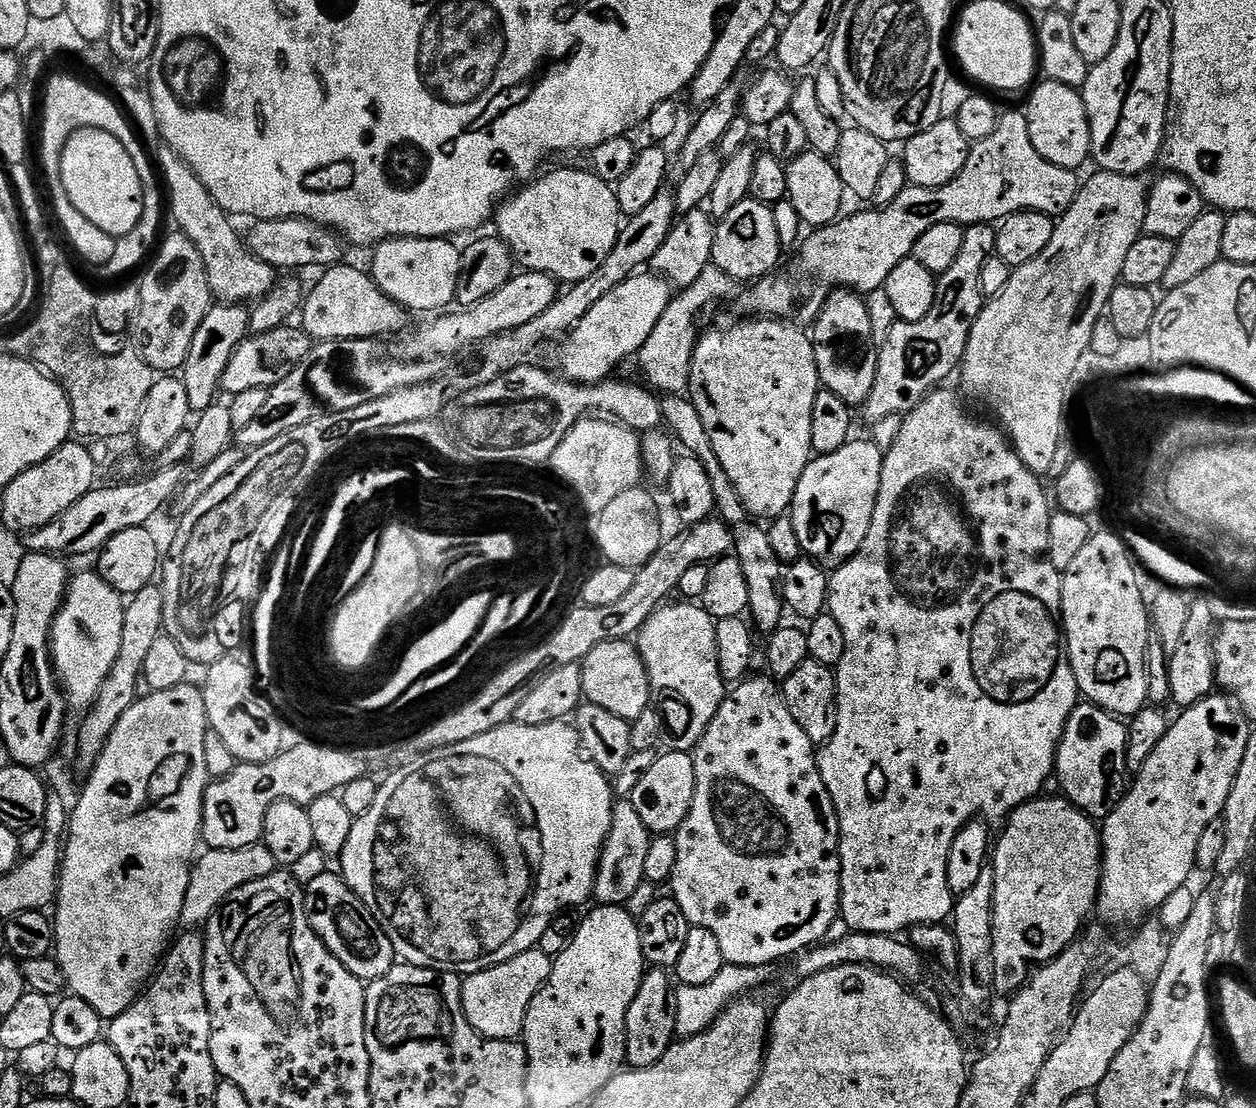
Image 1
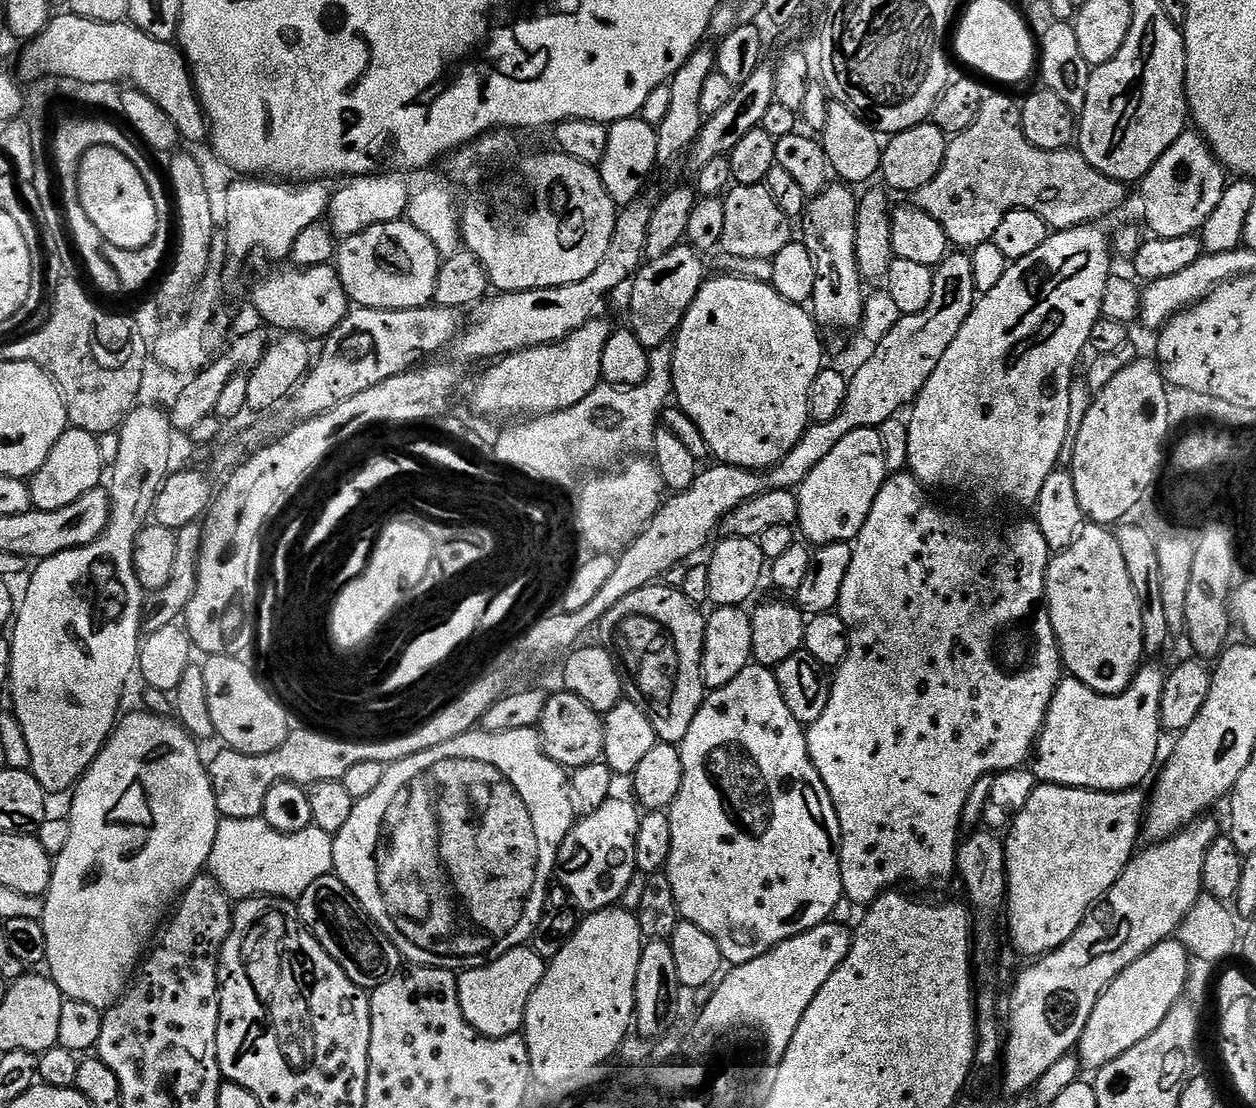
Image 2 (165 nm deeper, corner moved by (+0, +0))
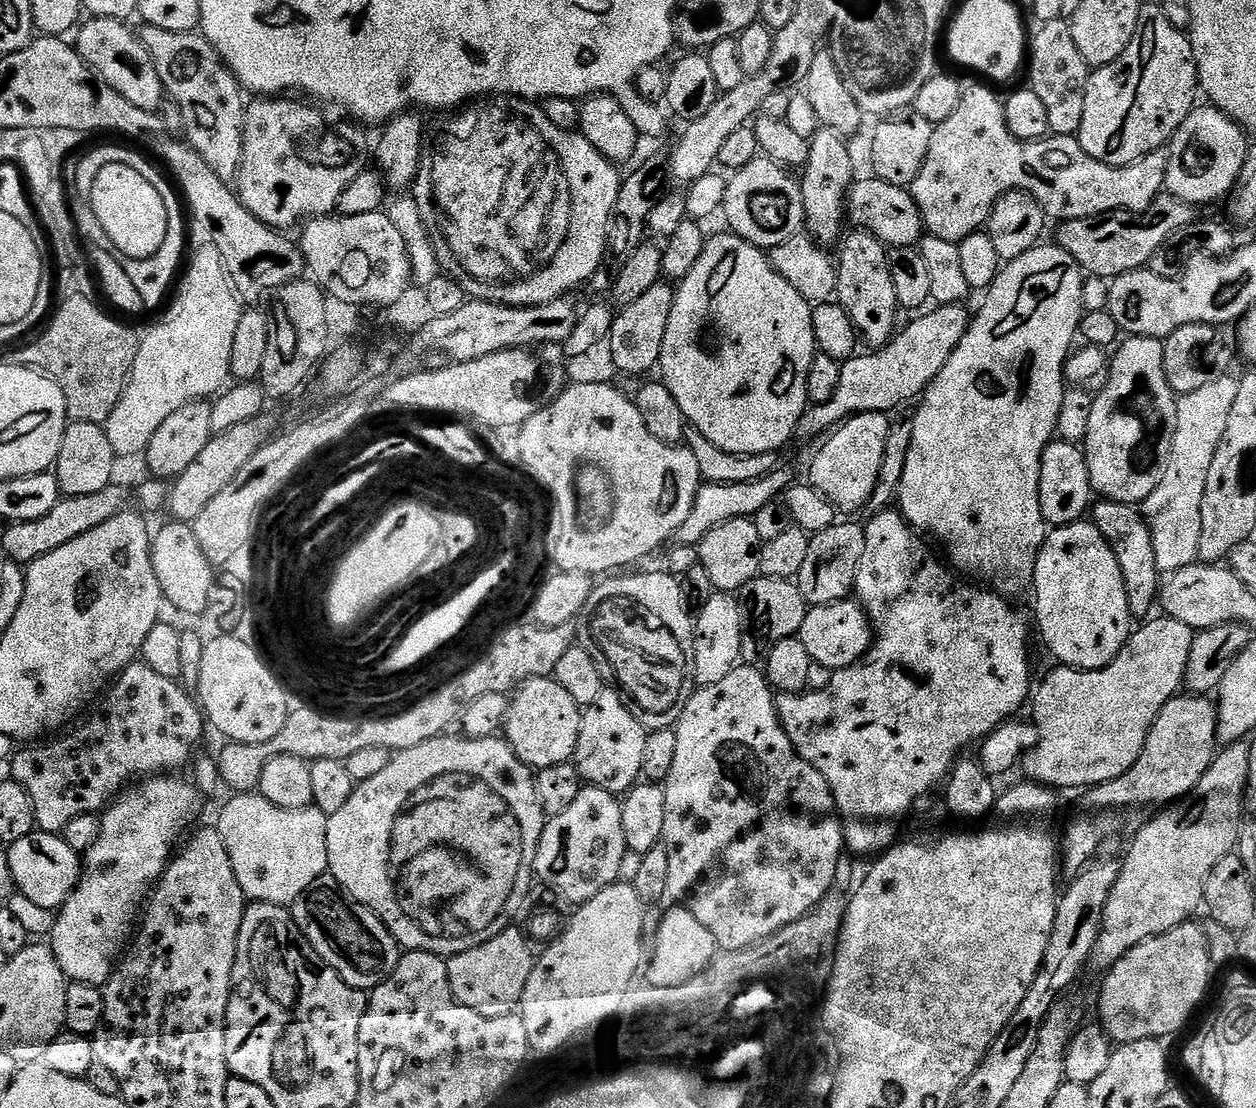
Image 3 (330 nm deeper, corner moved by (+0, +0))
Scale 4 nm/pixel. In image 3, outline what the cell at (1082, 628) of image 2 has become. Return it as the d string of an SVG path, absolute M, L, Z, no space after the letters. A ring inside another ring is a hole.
M1087 519L1049 531L1038 554L1031 591L1036 592L1036 624L1040 627L1040 636L1056 662L1065 668L1079 668L1081 672L1105 668L1118 658L1134 631L1118 558L1096 525Z

